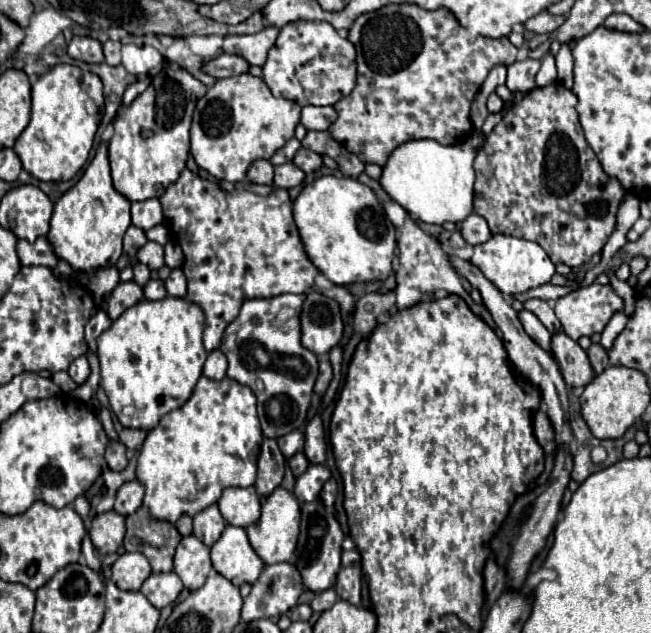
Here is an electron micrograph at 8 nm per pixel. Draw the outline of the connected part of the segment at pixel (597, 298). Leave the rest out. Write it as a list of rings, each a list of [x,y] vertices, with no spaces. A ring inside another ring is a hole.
[[[591,284],[555,302],[555,314],[563,324],[563,332],[573,340],[603,332],[613,312],[621,308],[623,300],[613,292],[611,284]]]

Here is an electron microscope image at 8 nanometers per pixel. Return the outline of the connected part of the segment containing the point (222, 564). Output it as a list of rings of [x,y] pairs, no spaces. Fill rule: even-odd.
[[[227,526],[221,538],[211,546],[211,562],[213,562],[213,568],[219,574],[223,574],[227,580],[231,580],[235,586],[241,586],[243,582],[253,584],[265,566],[263,560],[257,556],[257,552],[251,548],[245,528],[237,528],[237,526]]]

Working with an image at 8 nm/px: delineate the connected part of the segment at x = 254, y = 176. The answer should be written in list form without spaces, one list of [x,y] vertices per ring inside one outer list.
[[[255,160],[247,170],[247,178],[253,184],[273,184],[271,182],[271,178],[273,178],[271,162],[269,160]]]

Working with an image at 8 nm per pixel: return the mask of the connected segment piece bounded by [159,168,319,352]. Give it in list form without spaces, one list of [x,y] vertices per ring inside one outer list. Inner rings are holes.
[[[185,168],[179,180],[171,184],[159,200],[163,206],[165,220],[171,224],[171,232],[185,254],[183,272],[189,282],[185,298],[199,304],[205,312],[203,344],[207,352],[221,346],[225,328],[237,318],[239,308],[245,300],[273,298],[279,294],[303,294],[313,286],[313,280],[319,270],[311,264],[309,256],[305,254],[297,226],[293,222],[291,200],[287,190],[275,188],[269,196],[259,196],[249,190],[237,188],[233,192],[225,192],[217,182],[203,180],[201,176]]]

